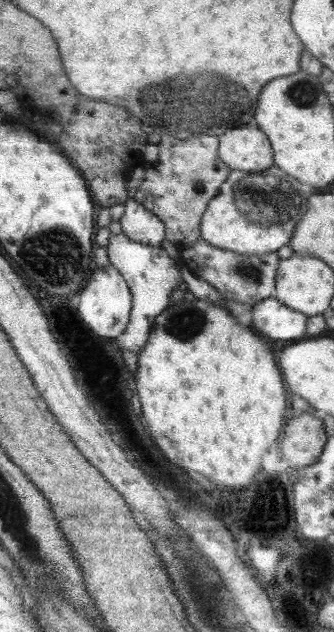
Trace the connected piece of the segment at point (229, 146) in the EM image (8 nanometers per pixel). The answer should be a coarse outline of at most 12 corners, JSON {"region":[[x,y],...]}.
{"region":[[258,123],[220,138],[232,170],[261,172],[276,165],[270,138]]}

